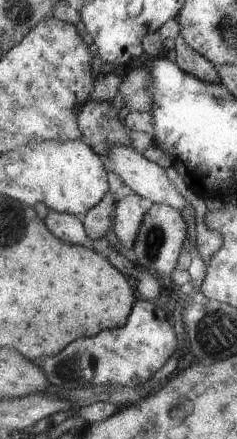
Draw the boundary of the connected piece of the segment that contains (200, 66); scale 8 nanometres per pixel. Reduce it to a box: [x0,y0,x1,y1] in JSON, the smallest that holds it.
[175,34,221,84]

